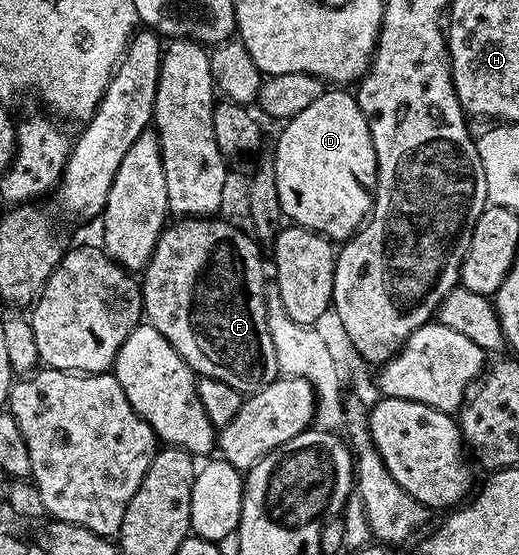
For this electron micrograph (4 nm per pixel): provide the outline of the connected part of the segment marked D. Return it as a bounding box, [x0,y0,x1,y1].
[275,87,377,243]

